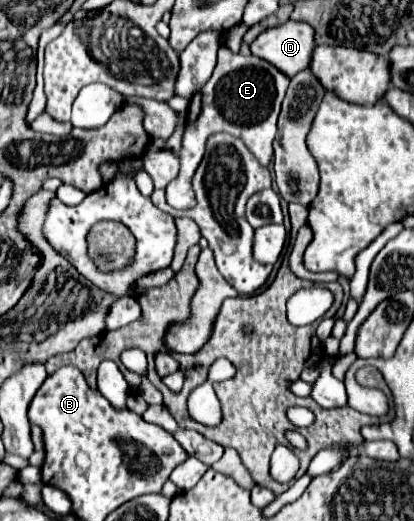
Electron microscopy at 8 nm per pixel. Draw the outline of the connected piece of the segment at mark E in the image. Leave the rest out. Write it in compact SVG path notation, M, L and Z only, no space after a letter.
M225 45L219 49L219 61L217 61L217 67L215 67L211 79L203 85L203 89L199 93L195 93L191 97L191 103L189 103L187 127L185 127L183 143L181 143L181 169L179 169L177 179L173 179L166 188L166 200L171 207L187 210L196 205L197 201L192 188L193 173L197 171L197 165L203 159L205 141L213 133L229 133L229 135L239 137L249 147L249 151L259 159L261 165L269 165L269 161L273 157L271 143L273 143L275 131L277 131L277 115L279 115L279 109L281 109L281 101L285 97L287 85L289 85L289 79L277 67L273 67L271 63L267 63L267 61L255 57L255 55L245 57L245 55L239 55L239 53L231 53Z

